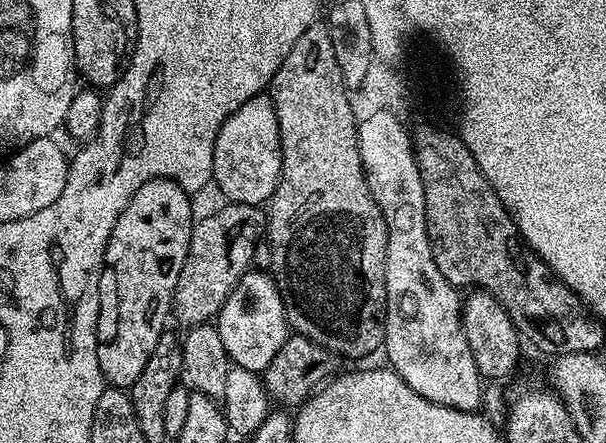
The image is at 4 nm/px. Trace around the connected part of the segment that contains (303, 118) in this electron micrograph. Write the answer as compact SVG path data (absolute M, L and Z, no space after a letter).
M311 22L304 27L301 38L297 38L297 43L294 44L293 50L289 50L289 54L285 54L285 58L281 62L281 66L277 70L277 74L272 78L269 85L269 95L273 106L277 110L277 126L279 127L279 133L281 134L281 150L283 151L283 169L281 170L281 178L277 182L277 190L272 194L269 201L269 215L265 220L265 232L269 237L269 243L271 245L271 253L273 254L273 262L271 263L270 271L273 273L273 279L276 286L279 288L279 293L283 299L283 308L287 312L287 322L288 325L298 335L314 340L316 344L326 348L328 352L334 354L336 357L342 358L342 356L367 356L370 352L380 351L383 348L383 323L387 317L387 282L385 280L385 268L387 266L387 223L385 218L381 214L381 210L377 206L377 202L373 197L371 197L371 191L367 185L367 175L363 169L363 162L361 160L361 154L359 153L359 126L357 123L357 115L351 109L351 100L347 97L347 92L349 92L348 85L345 83L345 73L341 66L338 65L337 57L333 50L333 40L330 38L330 30L326 23L321 22L321 24L315 24L319 22Z

